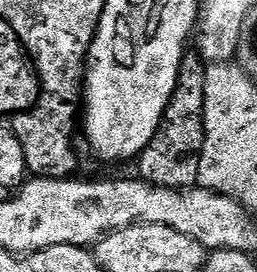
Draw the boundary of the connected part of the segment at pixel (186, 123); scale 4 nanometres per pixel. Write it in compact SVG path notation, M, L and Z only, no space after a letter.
M189 53L181 61L175 93L161 119L161 127L141 150L140 178L156 187L183 191L198 186L199 161L205 144L205 73L207 67L200 54Z

